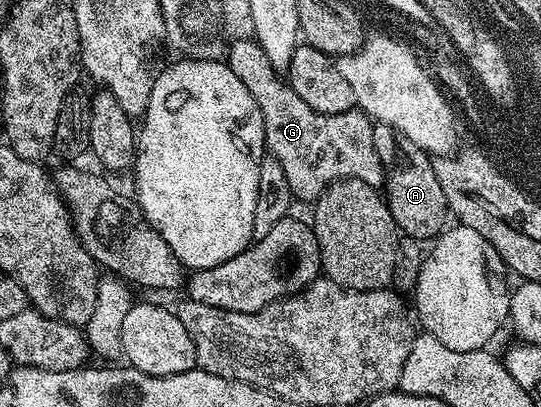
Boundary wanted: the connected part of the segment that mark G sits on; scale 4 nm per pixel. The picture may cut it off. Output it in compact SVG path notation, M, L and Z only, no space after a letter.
M248 36L234 42L227 50L227 66L249 88L249 96L257 100L261 108L261 120L265 128L265 150L281 164L285 180L292 195L303 202L314 203L334 182L342 178L356 178L376 188L385 182L383 165L373 148L373 132L376 123L362 110L346 110L336 114L319 114L293 88L287 85L280 71L269 64L261 44Z

